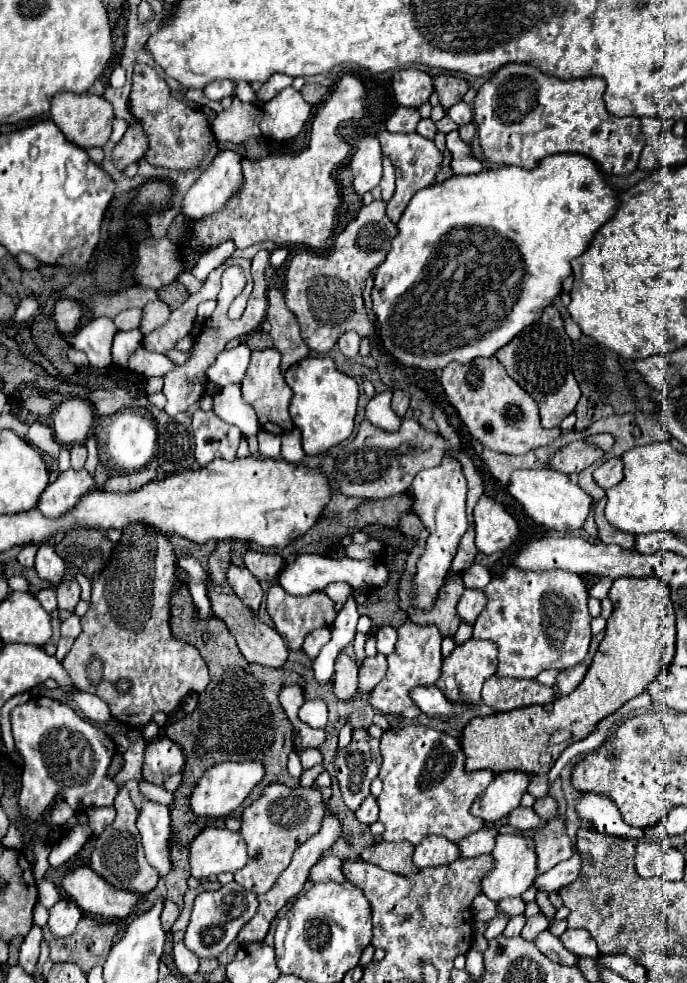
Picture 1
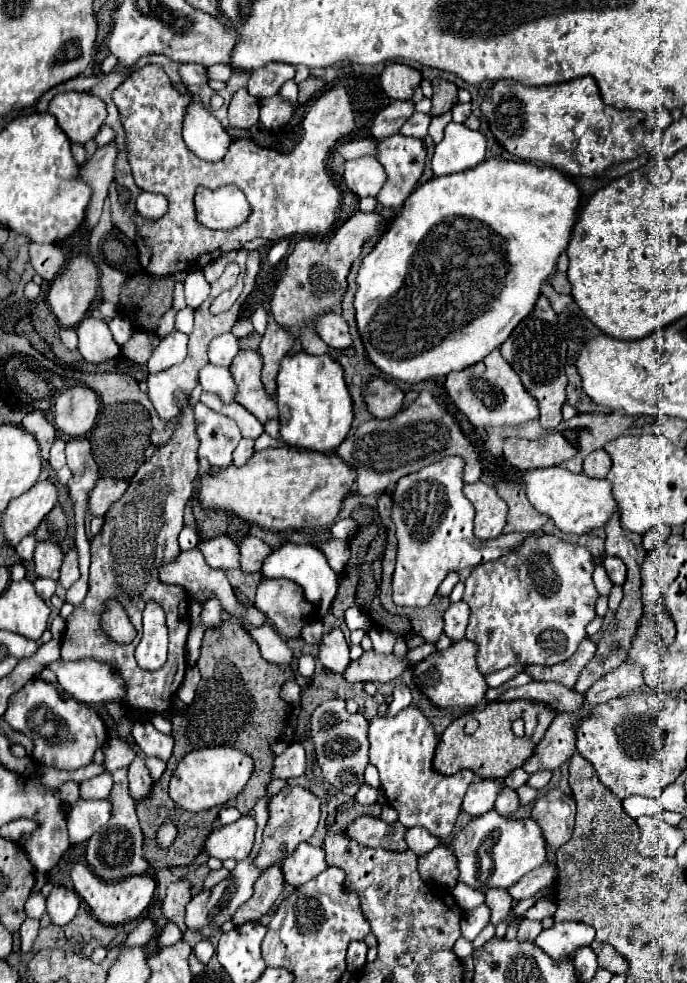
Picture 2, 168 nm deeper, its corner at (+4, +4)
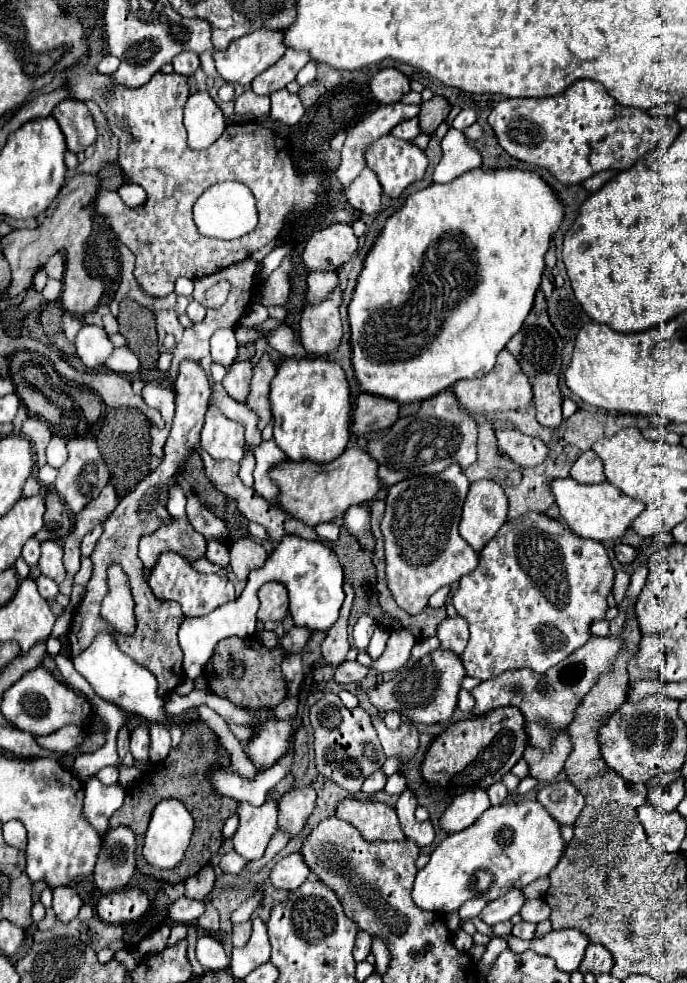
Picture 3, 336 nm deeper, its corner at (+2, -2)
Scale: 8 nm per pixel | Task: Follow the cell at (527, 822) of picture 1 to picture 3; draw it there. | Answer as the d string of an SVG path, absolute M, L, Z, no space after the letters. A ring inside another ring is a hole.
M496 782L494 786L490 786L490 788L488 788L488 796L490 796L492 806L502 806L502 804L506 804L508 798L510 798L510 794L508 794L508 790L506 790L506 786L504 786L502 782Z

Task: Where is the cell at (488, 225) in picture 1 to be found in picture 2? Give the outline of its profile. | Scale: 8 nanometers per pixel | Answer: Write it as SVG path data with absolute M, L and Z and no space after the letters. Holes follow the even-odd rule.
M484 160L482 164L478 164L470 170L432 178L426 184L418 186L408 196L402 210L396 214L396 218L392 220L388 230L382 234L382 238L378 240L374 250L362 260L362 266L356 276L356 282L358 282L358 292L354 298L356 324L358 324L358 332L360 332L360 338L366 348L368 360L380 372L390 376L392 380L400 380L400 382L408 382L408 384L420 384L430 378L442 378L454 370L464 370L480 360L484 360L492 350L500 348L500 344L512 334L512 330L520 324L520 320L532 312L532 308L540 296L540 286L554 272L558 256L566 250L566 246L570 242L570 232L576 222L576 206L578 206L576 184L568 176L564 176L560 170L548 168L542 164L534 164L534 162ZM500 250L502 250L502 260L506 266L506 274L502 280L504 288L500 288Z

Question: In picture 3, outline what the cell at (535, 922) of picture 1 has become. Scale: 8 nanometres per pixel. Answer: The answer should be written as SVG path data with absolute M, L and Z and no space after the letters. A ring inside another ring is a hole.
M520 922L514 926L512 934L520 940L532 940L534 938L534 932L536 932L536 924L530 924L530 922Z

